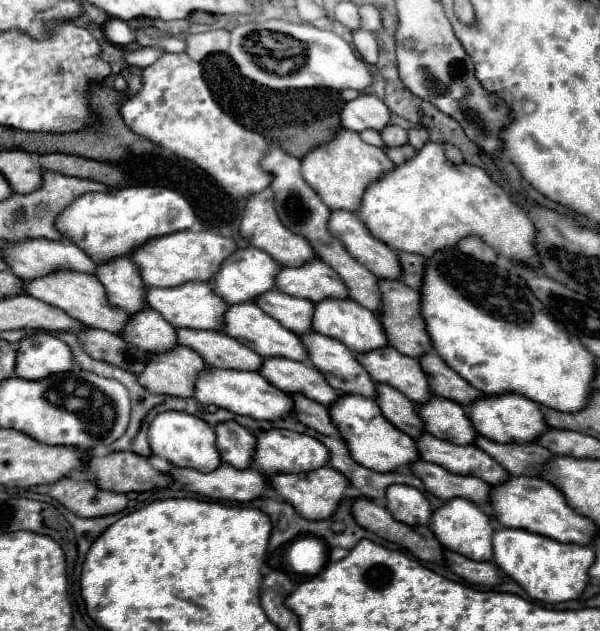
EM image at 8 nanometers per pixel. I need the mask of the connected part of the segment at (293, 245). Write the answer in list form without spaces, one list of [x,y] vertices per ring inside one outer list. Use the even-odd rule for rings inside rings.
[[[263,190],[261,194],[255,194],[247,200],[245,216],[241,220],[241,236],[251,246],[271,254],[281,266],[301,266],[301,262],[309,262],[309,258],[317,258],[313,250],[309,250],[309,242],[305,242],[305,238],[281,226],[281,218],[277,218],[277,210],[273,206],[273,190]]]

